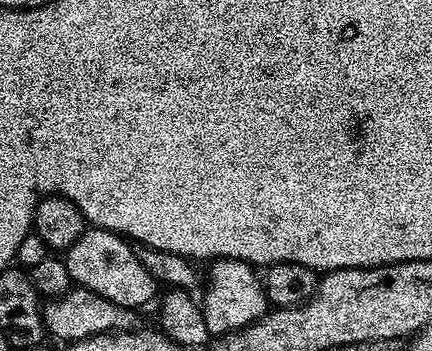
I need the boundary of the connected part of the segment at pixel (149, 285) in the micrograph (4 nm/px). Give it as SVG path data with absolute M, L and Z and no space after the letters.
M90 227L65 251L64 262L71 284L92 293L100 293L100 297L108 297L108 301L116 305L142 309L145 303L154 299L156 284L152 273L144 269L137 250L123 236L113 235L99 227Z

